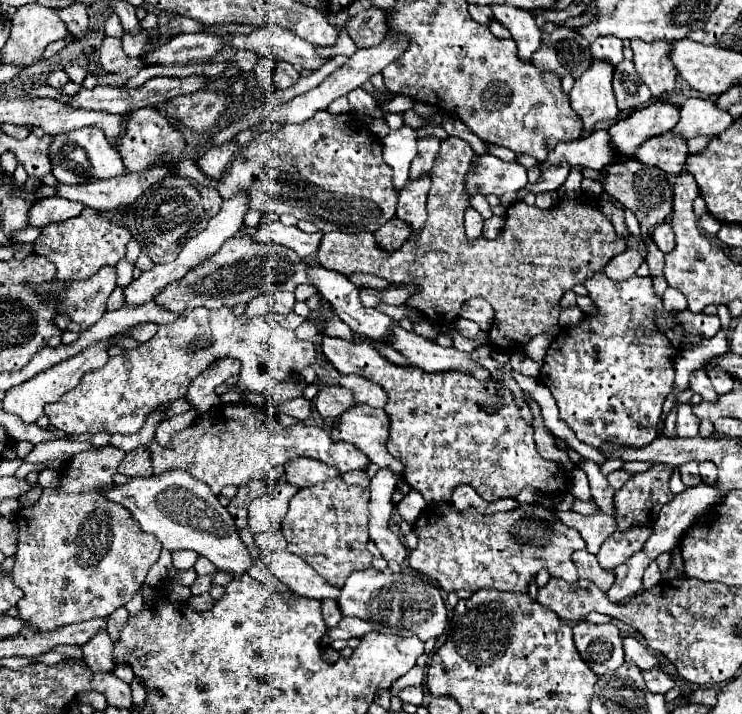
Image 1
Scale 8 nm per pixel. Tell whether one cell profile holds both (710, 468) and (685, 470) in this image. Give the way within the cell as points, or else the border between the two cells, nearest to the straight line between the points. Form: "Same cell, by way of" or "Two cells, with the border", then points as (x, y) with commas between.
Two cells, with the border (698, 463), (698, 469), (699, 474), (701, 475), (702, 483)

